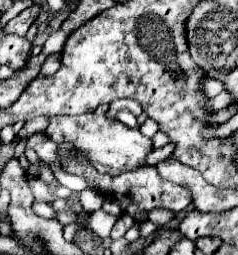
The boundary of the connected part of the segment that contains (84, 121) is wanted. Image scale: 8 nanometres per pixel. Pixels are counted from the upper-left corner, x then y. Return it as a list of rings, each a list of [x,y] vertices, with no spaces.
[[[91,112],[83,116],[53,116],[49,120],[47,134],[51,134],[55,144],[59,142],[73,144],[73,148],[81,152],[97,172],[109,176],[119,176],[119,172],[141,168],[145,156],[151,152],[151,140],[147,136],[143,136],[137,128],[127,128],[119,120],[109,118],[105,114],[95,116]]]

